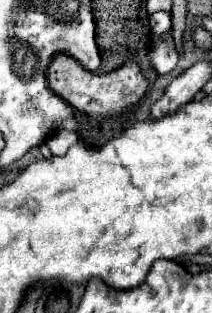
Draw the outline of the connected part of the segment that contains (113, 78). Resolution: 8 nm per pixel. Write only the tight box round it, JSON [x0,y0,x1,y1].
[46,54,148,116]

